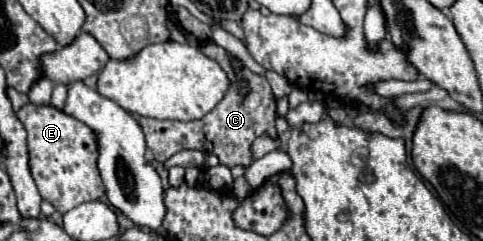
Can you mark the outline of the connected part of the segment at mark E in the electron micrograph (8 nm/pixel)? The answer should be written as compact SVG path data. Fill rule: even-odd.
M36 104L22 106L18 110L18 118L28 132L30 172L44 200L48 200L60 214L64 214L78 204L98 200L104 194L104 186L96 168L96 136L86 124L54 106Z

